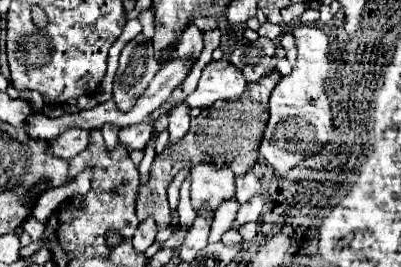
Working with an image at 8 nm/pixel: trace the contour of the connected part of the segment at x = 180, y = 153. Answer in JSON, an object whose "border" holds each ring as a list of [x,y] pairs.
{"border":[[[278,71],[268,73],[258,83],[250,83],[244,95],[232,101],[216,101],[216,105],[202,109],[198,117],[190,121],[190,129],[184,135],[184,141],[172,145],[172,149],[164,149],[156,155],[154,165],[150,169],[148,185],[140,185],[138,201],[136,201],[136,215],[140,221],[152,217],[156,221],[158,231],[170,229],[172,211],[166,197],[168,185],[174,181],[180,169],[194,169],[196,165],[214,161],[218,167],[228,167],[234,171],[234,177],[242,177],[250,171],[258,161],[258,149],[262,141],[262,133],[268,121],[268,97],[280,79]]]}

